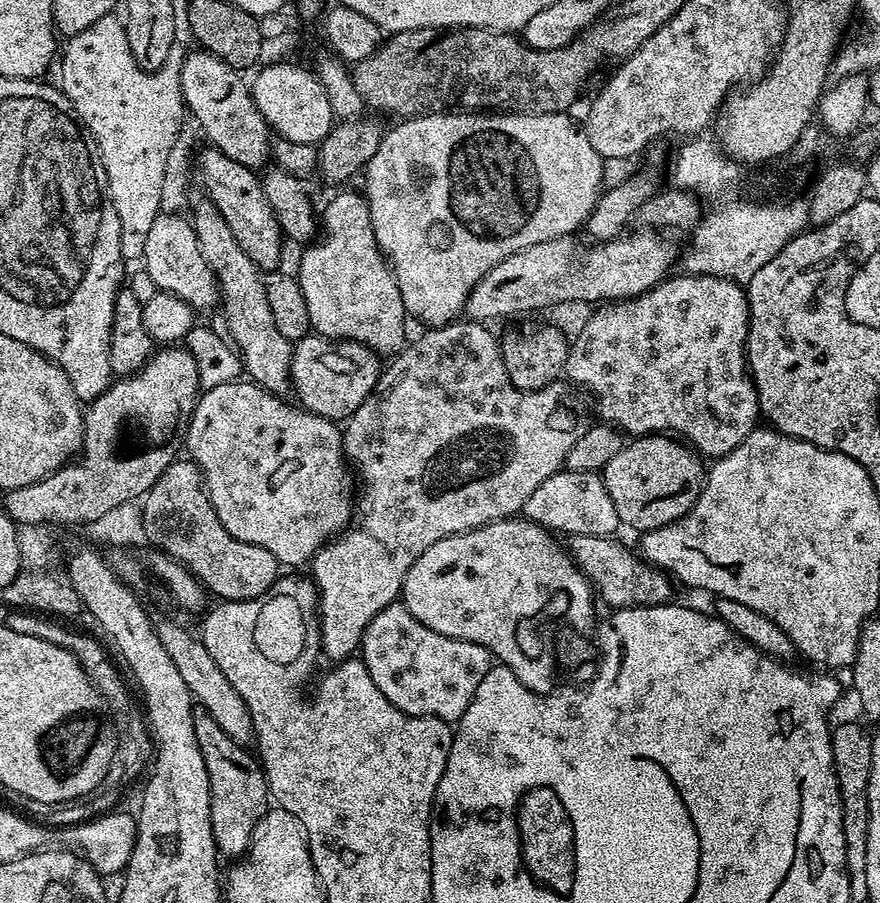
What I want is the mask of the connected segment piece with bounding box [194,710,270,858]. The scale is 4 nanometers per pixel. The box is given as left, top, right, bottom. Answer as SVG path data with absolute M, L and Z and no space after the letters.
M194 711L194 735L198 738L198 750L202 750L202 762L206 762L206 774L210 778L210 822L217 853L221 857L243 857L252 843L260 817L266 815L270 807L267 799L260 800L269 795L263 767L259 759L253 753L251 756L245 745L234 742L208 712Z

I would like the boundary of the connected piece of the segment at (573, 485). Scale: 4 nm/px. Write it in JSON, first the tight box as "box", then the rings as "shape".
{"box":[522,470,621,537],"shape":[[[561,470],[555,472],[530,498],[526,498],[522,509],[525,520],[541,524],[553,533],[568,532],[573,536],[606,536],[611,537],[615,528],[621,527],[618,510],[614,510],[614,501],[604,485],[600,472],[574,472]]]}

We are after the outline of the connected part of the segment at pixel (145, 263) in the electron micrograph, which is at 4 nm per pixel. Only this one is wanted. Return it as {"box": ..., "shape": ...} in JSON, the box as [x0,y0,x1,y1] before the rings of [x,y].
{"box":[142,210,220,310],"shape":[[[168,210],[161,211],[158,218],[154,218],[154,223],[150,225],[150,234],[146,234],[146,246],[142,257],[142,268],[150,274],[150,278],[154,278],[154,286],[161,292],[169,292],[178,298],[182,298],[182,302],[186,302],[194,310],[200,308],[217,307],[220,298],[220,287],[216,284],[216,276],[210,270],[210,266],[206,262],[206,258],[202,258],[202,250],[198,250],[198,238],[192,229],[191,219],[175,216]]]}

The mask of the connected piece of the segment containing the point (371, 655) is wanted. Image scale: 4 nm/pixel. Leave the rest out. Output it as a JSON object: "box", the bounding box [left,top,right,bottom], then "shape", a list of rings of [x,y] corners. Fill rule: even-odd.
{"box":[358,602,494,722],"shape":[[[402,602],[374,614],[362,634],[358,652],[370,670],[370,678],[374,678],[374,686],[398,710],[408,716],[433,716],[449,722],[462,718],[474,698],[474,690],[478,690],[482,678],[486,678],[494,664],[488,649],[430,630]]]}

